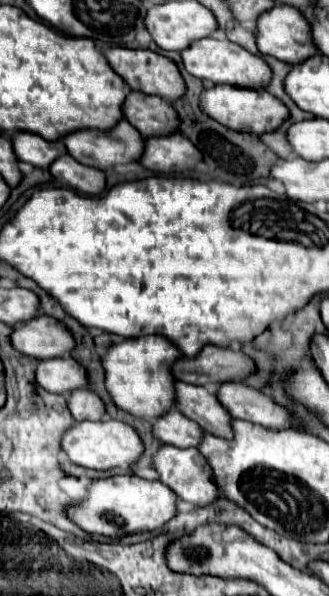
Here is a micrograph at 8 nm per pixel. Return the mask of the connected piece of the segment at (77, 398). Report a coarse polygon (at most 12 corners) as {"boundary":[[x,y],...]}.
{"boundary":[[71,392],[77,422],[101,420],[105,404],[95,392]]}

